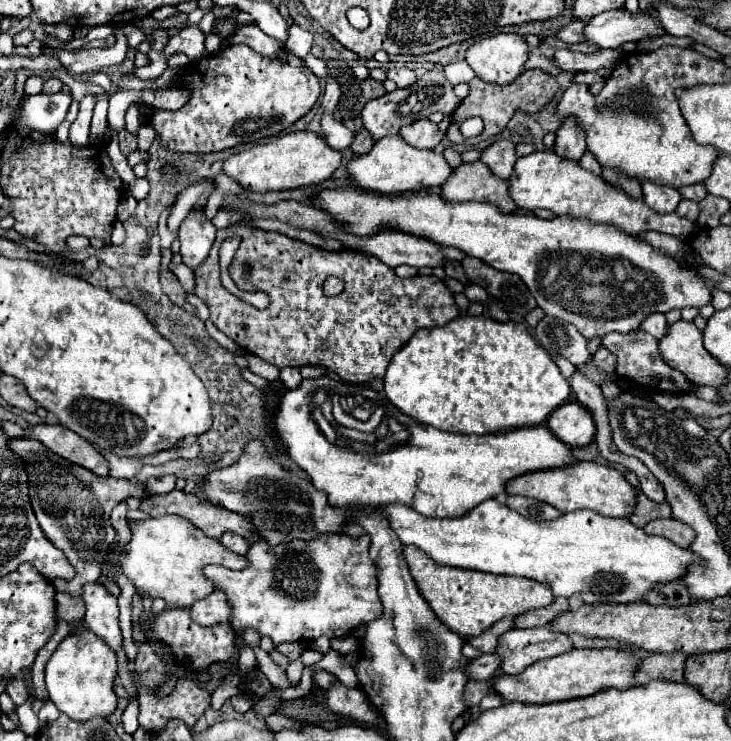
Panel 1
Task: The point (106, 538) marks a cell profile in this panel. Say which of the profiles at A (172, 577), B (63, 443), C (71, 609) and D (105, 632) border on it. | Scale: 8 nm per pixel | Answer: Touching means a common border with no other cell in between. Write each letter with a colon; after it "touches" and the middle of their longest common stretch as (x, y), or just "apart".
A: touches (106, 554)
B: touches (66, 458)
C: touches (73, 597)
D: touches (83, 587)

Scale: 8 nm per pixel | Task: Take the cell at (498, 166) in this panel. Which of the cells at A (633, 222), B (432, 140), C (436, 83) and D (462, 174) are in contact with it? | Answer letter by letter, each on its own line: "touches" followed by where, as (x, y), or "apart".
A: touches (513, 168)
B: apart
C: apart
D: touches (491, 171)

